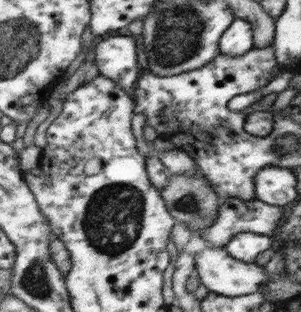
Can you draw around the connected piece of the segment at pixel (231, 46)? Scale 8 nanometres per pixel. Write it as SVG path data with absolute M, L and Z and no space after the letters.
M235 18L232 26L220 40L221 54L240 57L242 54L248 53L248 50L255 45L254 35L252 23L242 18Z

